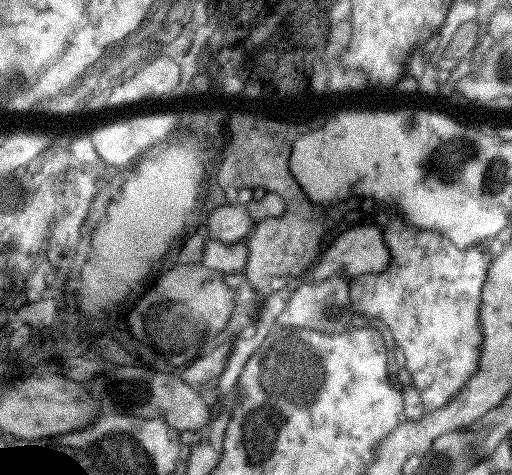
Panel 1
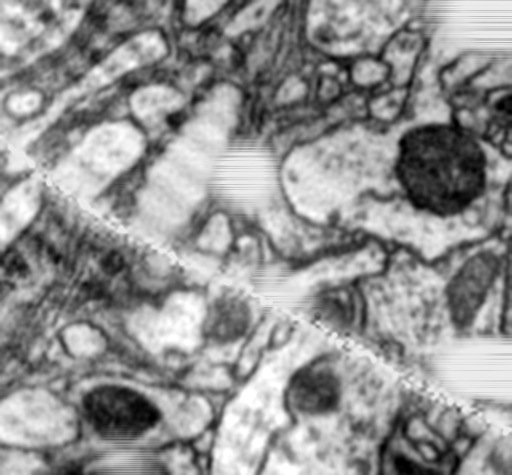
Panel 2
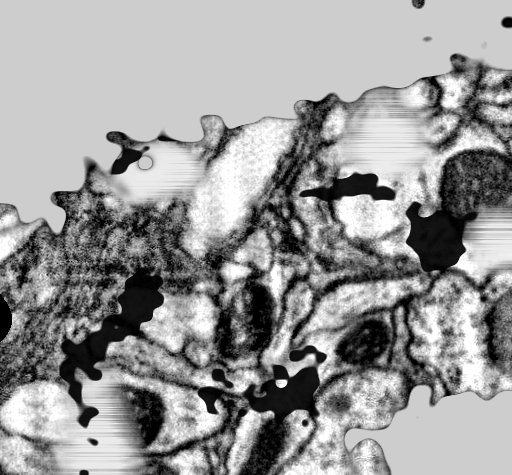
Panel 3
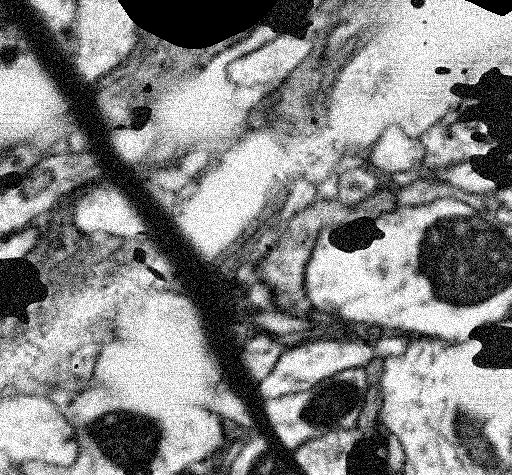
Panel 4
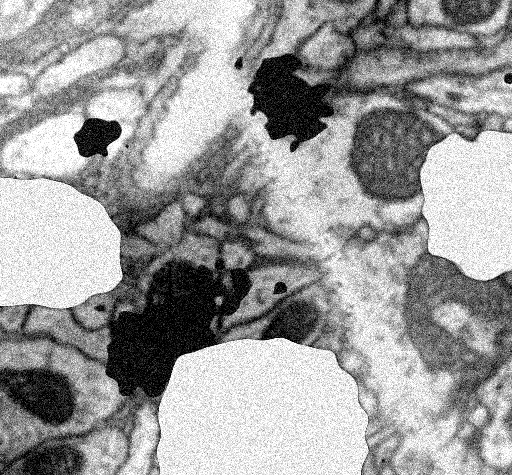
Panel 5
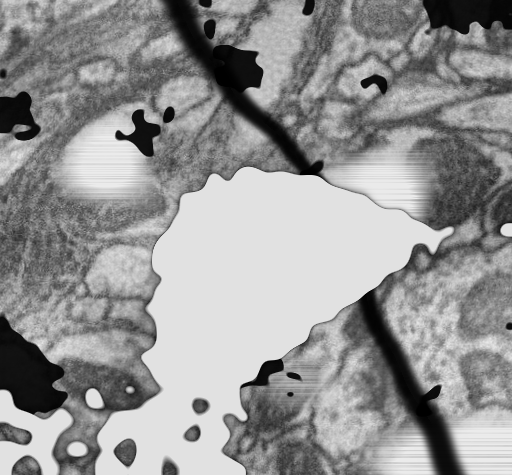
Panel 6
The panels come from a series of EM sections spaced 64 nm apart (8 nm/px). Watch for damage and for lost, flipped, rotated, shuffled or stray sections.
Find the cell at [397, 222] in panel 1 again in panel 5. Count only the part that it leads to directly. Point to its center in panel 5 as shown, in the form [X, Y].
[410, 364]

